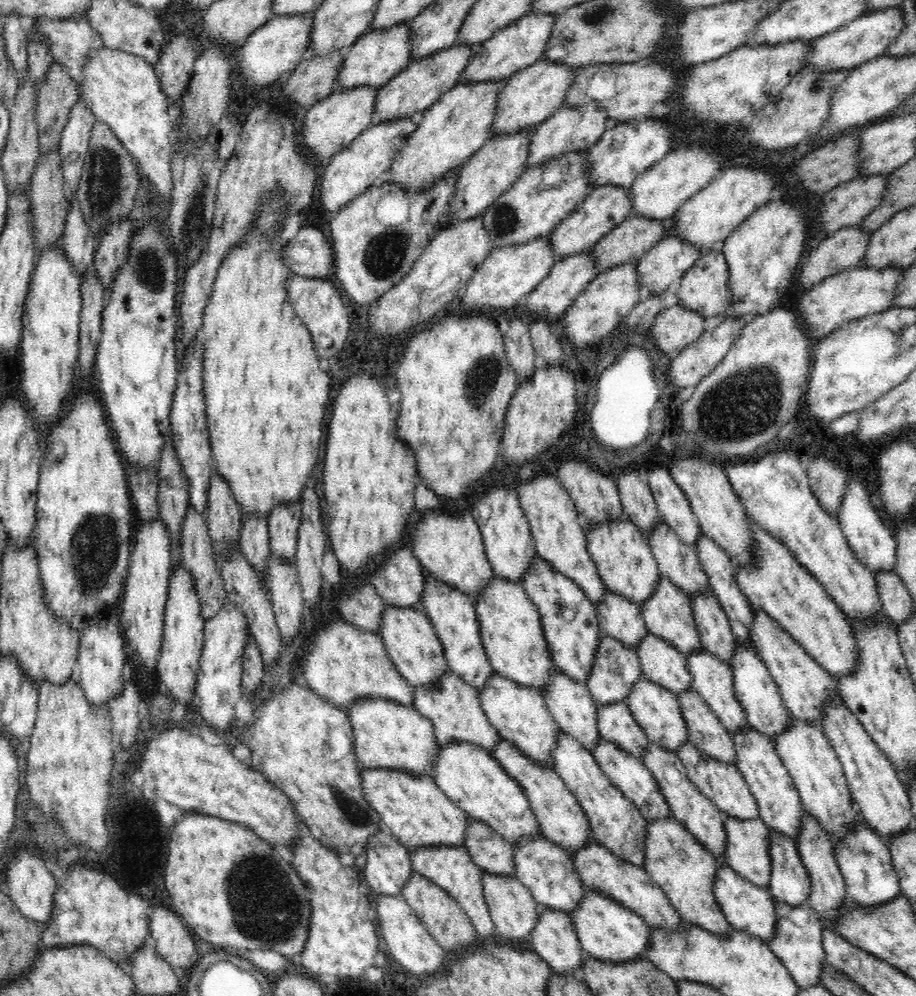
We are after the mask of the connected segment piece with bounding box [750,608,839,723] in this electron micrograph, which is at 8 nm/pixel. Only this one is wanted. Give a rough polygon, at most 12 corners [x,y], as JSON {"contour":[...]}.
{"contour":[[763,610],[752,646],[795,718],[820,723],[839,694],[826,672]]}

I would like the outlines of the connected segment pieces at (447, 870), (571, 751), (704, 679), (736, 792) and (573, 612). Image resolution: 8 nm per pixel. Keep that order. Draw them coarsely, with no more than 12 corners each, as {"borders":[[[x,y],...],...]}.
{"borders":[[[462,846],[409,851],[412,868],[444,889],[480,940],[498,938],[481,869]],[[560,730],[552,766],[594,840],[644,867],[648,821]],[[706,650],[686,654],[692,689],[730,732],[750,724],[730,665]],[[690,741],[676,754],[688,779],[726,816],[759,818],[734,763]],[[539,556],[522,577],[556,668],[586,683],[602,635],[580,586]]]}

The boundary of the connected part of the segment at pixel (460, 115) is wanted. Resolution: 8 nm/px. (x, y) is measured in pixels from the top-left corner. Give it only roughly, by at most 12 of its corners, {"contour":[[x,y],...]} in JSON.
{"contour":[[463,82],[418,117],[392,189],[432,188],[493,137],[502,82]]}

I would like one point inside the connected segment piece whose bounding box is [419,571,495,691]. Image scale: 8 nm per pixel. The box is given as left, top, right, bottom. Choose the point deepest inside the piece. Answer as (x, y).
(453, 614)

